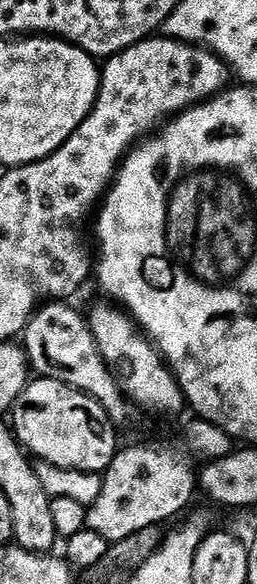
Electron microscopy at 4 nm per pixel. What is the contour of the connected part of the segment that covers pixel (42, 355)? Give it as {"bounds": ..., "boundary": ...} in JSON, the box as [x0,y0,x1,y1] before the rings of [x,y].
{"bounds":[20,304,108,396],"boundary":[[[46,304],[31,314],[20,335],[26,361],[37,377],[51,378],[83,394],[98,396],[102,390],[102,373],[105,375],[108,367],[94,345],[87,319],[66,305],[70,304]]]}

